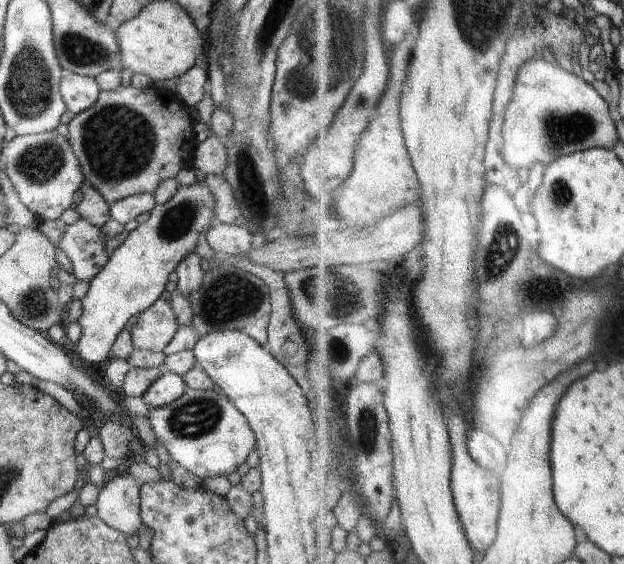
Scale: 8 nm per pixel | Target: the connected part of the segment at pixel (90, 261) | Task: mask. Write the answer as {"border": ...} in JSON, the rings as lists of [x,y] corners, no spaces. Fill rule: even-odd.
{"border":[[[82,217],[66,226],[59,247],[70,258],[77,280],[90,282],[107,263],[109,256],[104,252],[105,242],[101,228],[97,229]]]}

